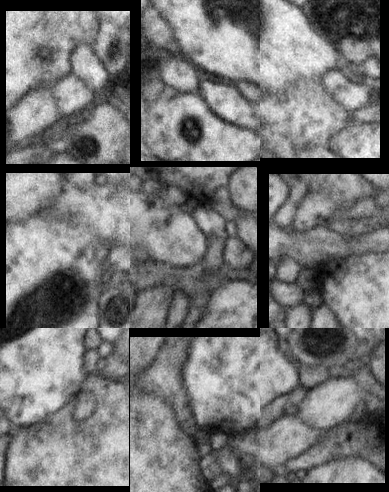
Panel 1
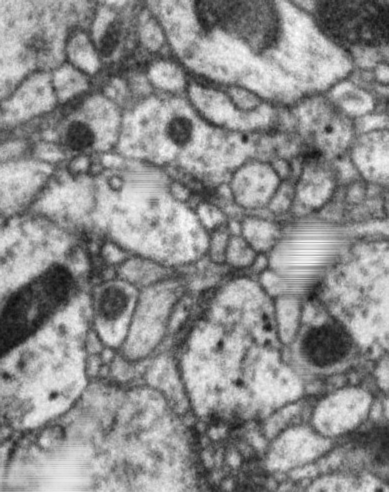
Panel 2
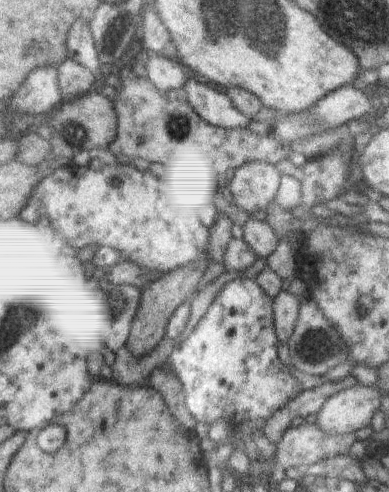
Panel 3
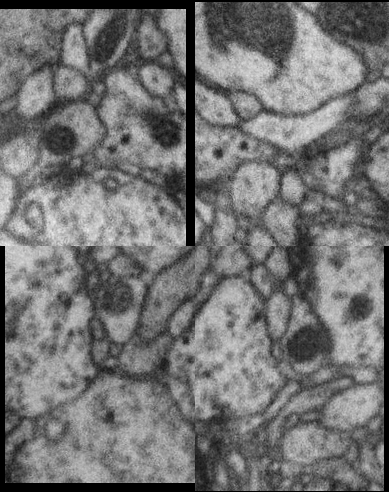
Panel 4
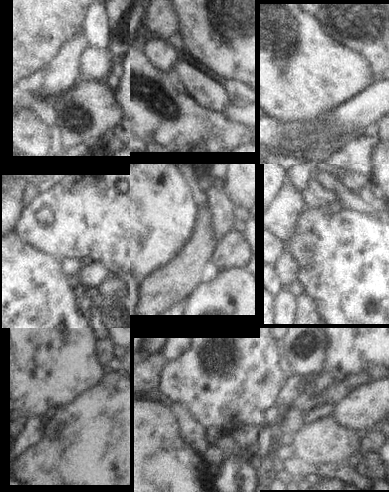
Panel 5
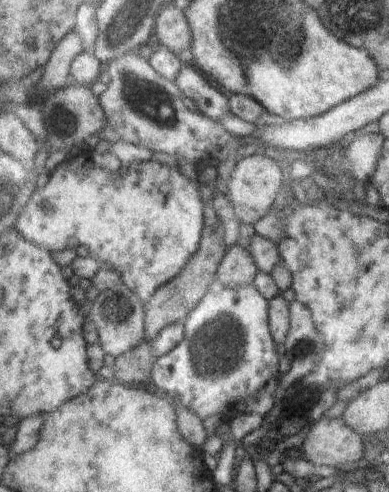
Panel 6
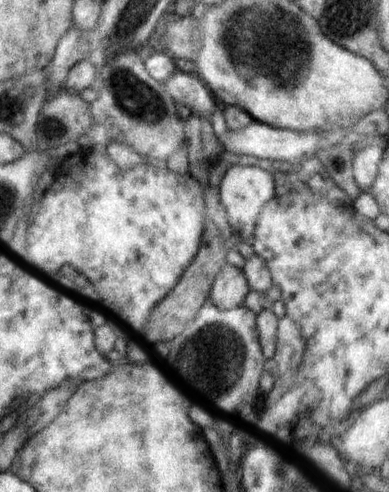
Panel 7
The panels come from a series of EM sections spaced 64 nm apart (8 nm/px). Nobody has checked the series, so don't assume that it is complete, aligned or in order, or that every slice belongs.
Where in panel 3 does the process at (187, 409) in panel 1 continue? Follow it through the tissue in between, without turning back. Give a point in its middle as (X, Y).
(163, 380)

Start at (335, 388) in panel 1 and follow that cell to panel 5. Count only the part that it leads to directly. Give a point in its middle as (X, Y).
(364, 408)

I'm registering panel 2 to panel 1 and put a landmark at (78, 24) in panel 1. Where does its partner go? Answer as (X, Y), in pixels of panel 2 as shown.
(73, 14)

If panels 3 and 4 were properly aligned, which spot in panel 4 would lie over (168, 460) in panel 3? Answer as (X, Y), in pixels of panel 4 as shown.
(172, 451)

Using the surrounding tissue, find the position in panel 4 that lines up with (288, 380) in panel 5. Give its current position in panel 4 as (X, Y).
(283, 382)

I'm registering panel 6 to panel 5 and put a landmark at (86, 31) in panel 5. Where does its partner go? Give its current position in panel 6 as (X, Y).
(74, 39)

